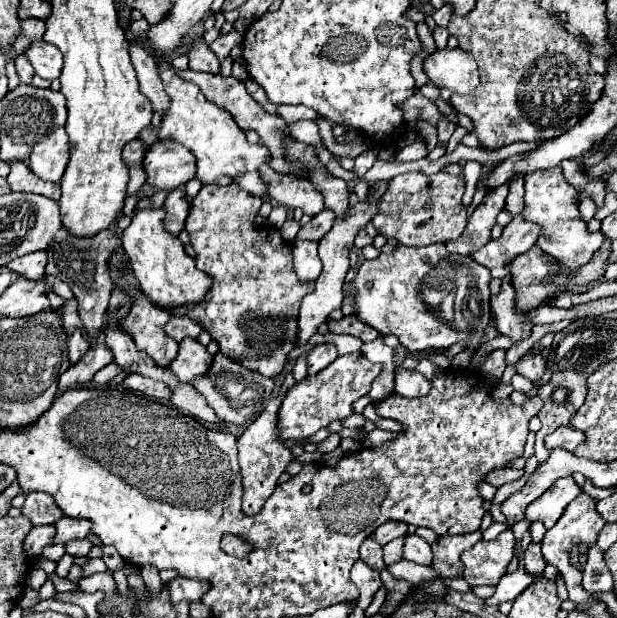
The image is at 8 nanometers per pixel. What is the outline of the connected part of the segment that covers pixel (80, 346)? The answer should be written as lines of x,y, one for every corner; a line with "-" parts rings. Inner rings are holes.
76,329
70,339
68,339
68,351
70,351
70,363
76,363
76,359
80,359
84,355
84,351
90,347
90,343
84,339
82,331

